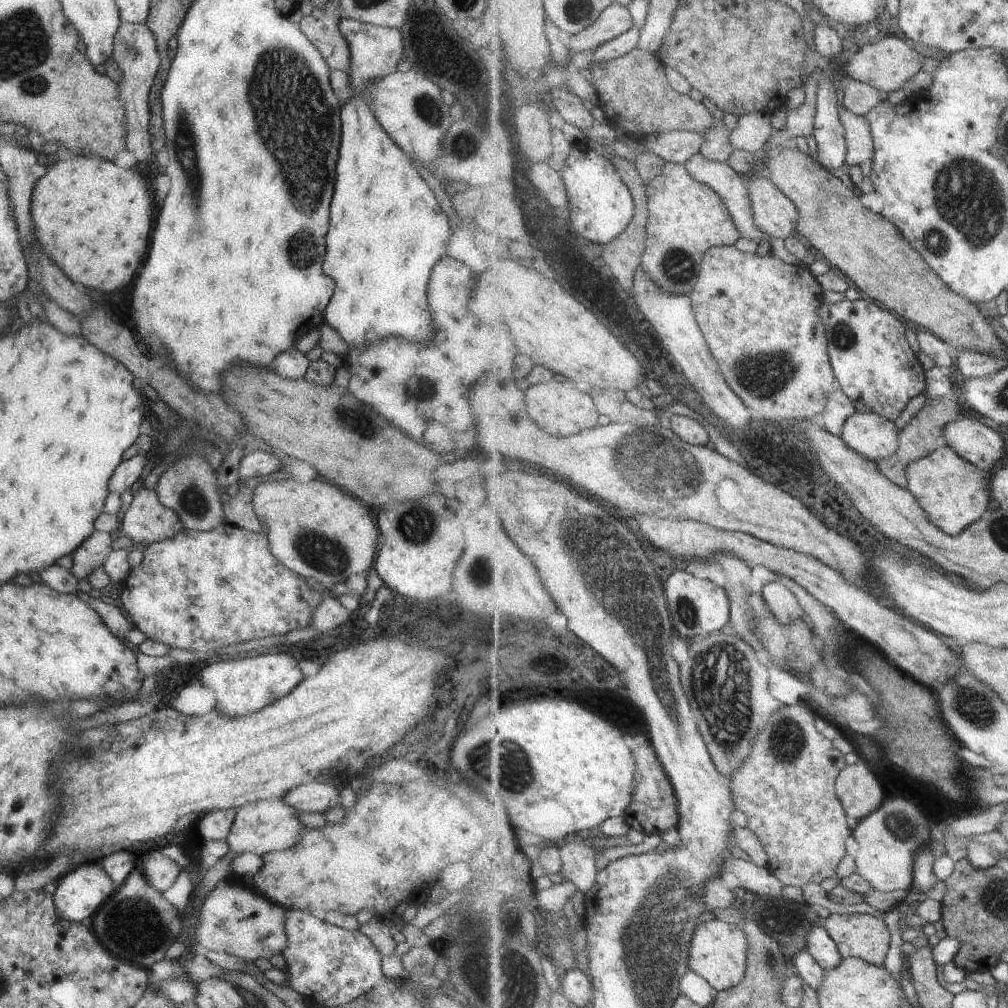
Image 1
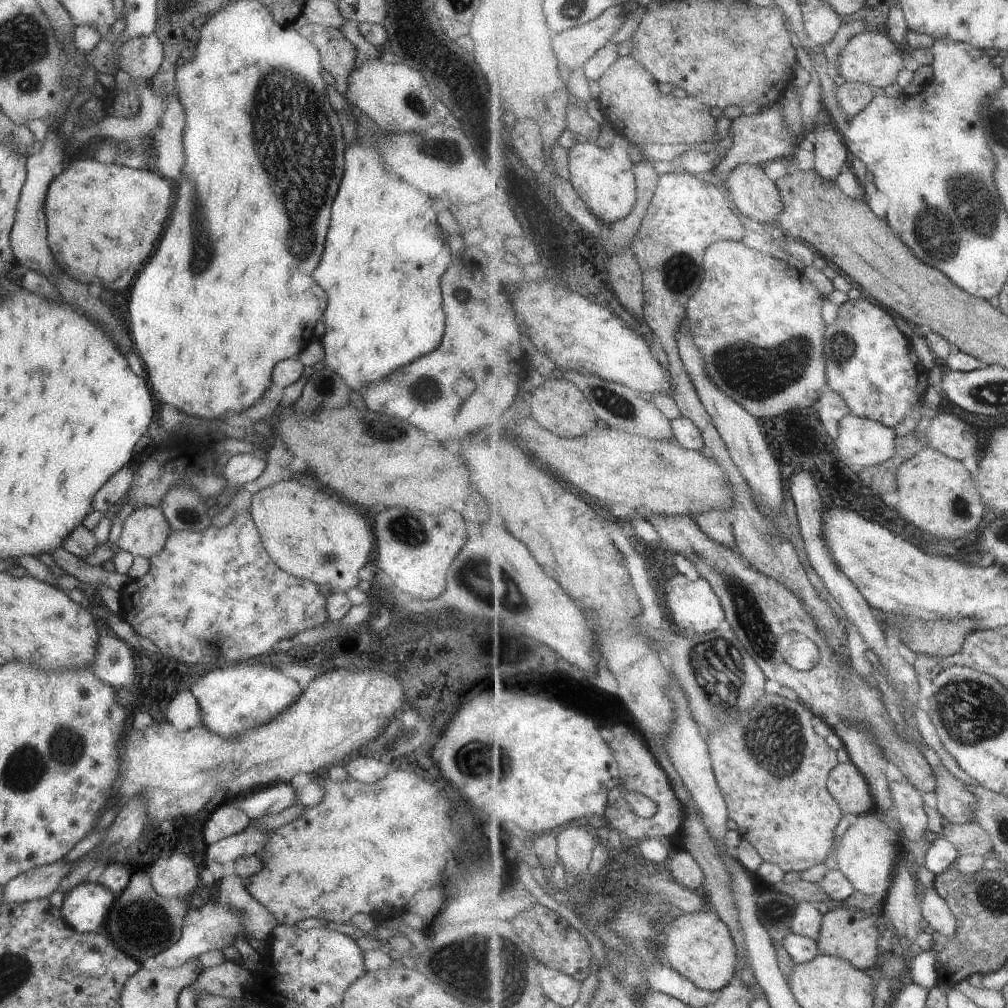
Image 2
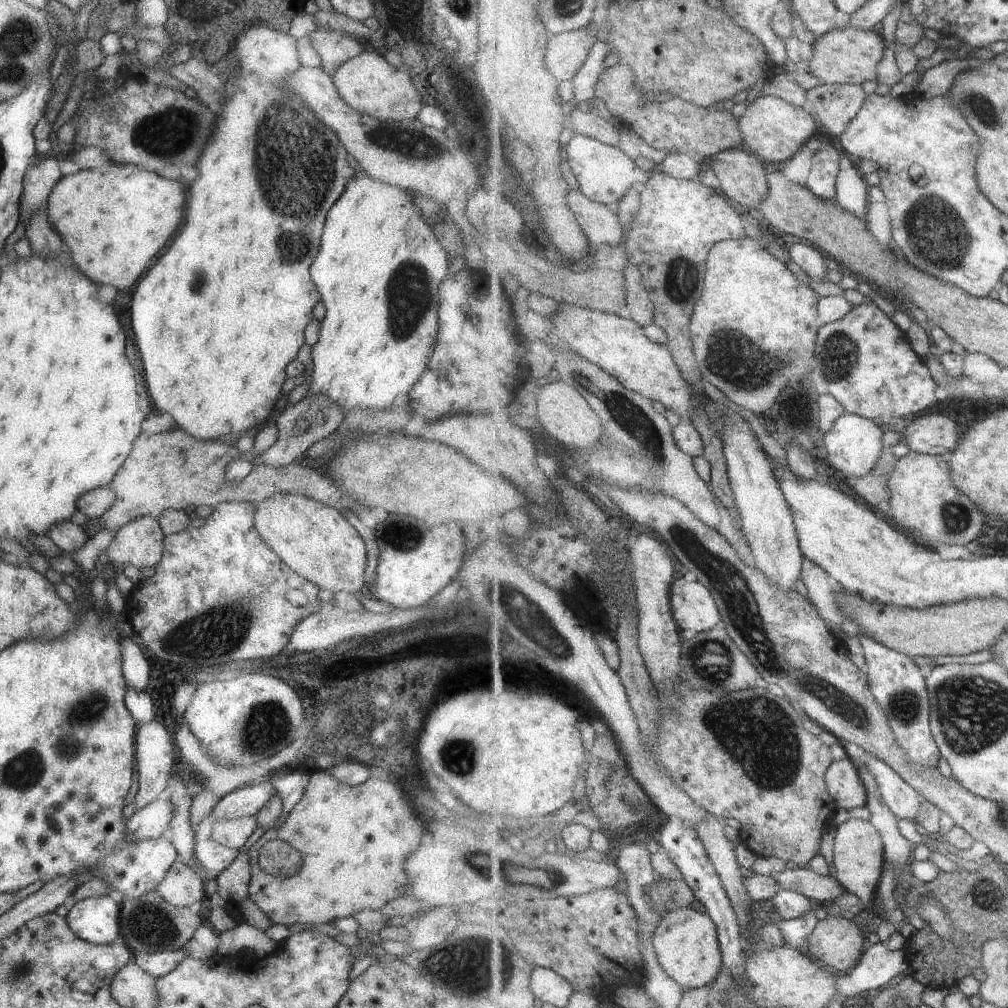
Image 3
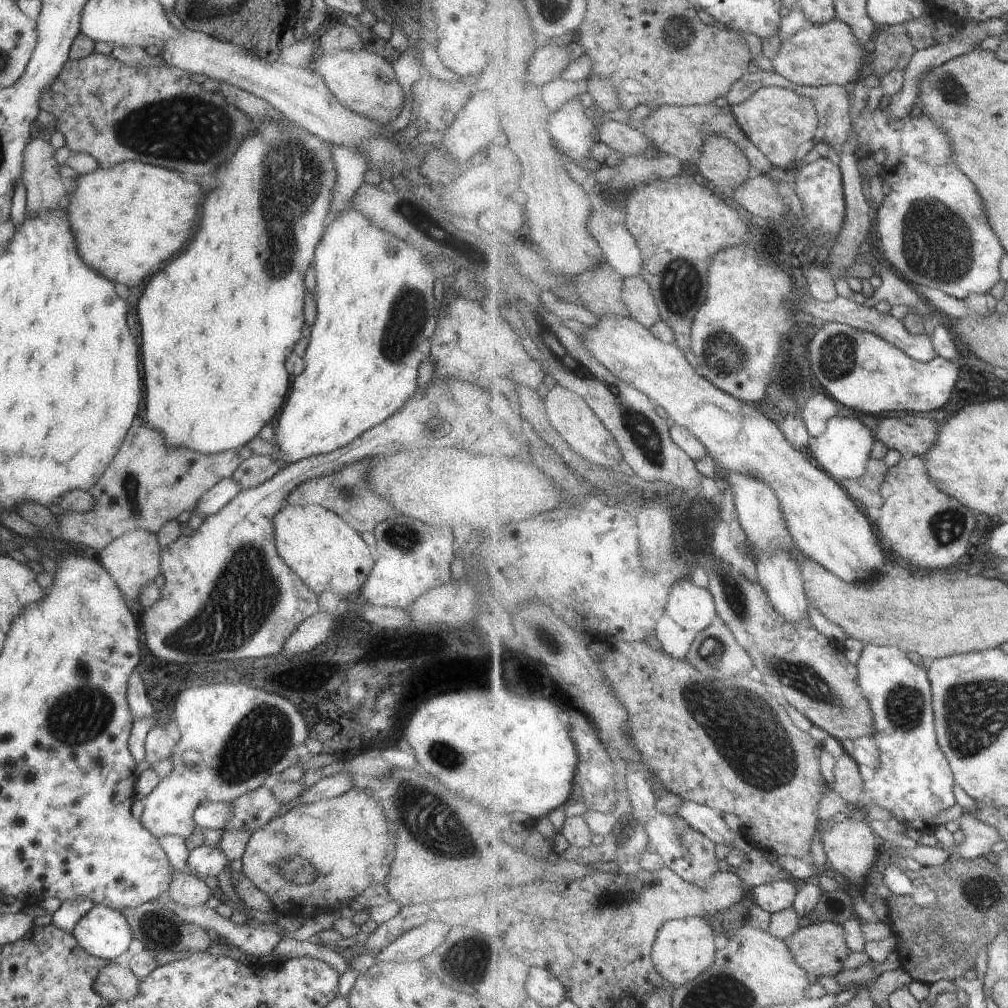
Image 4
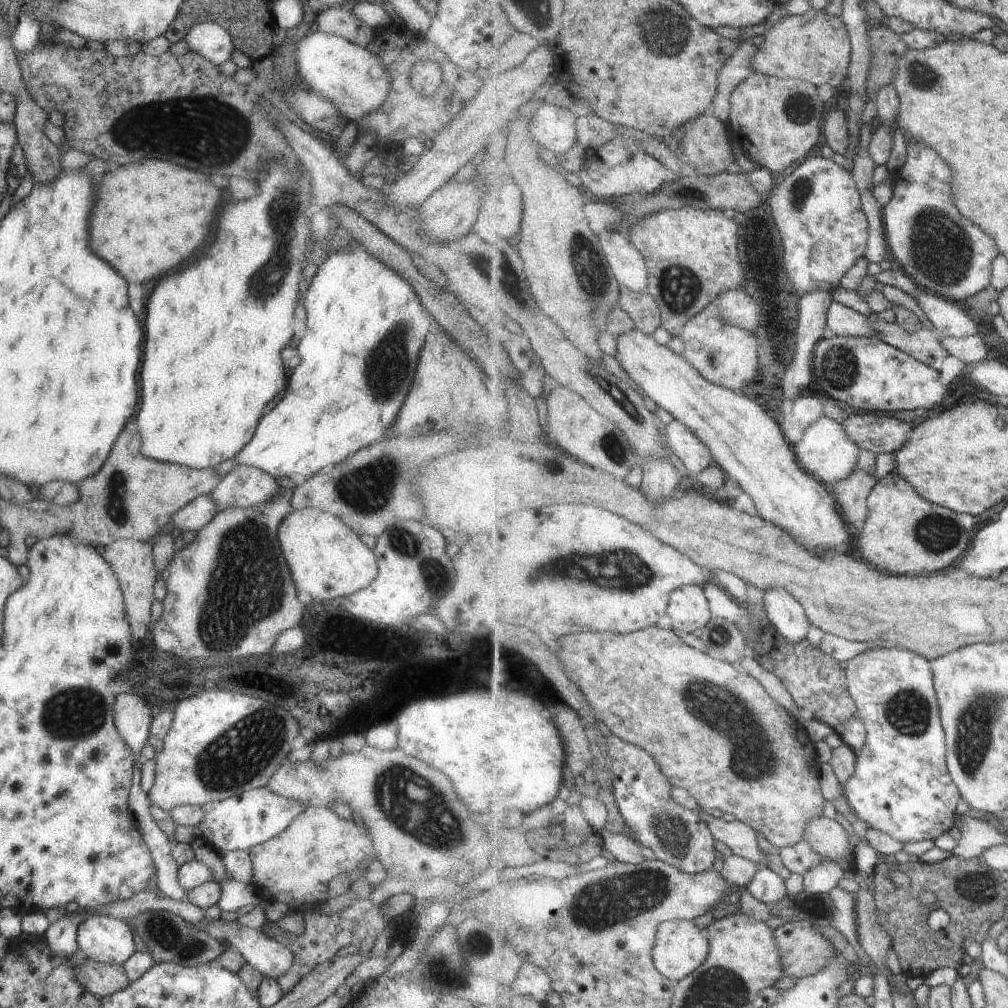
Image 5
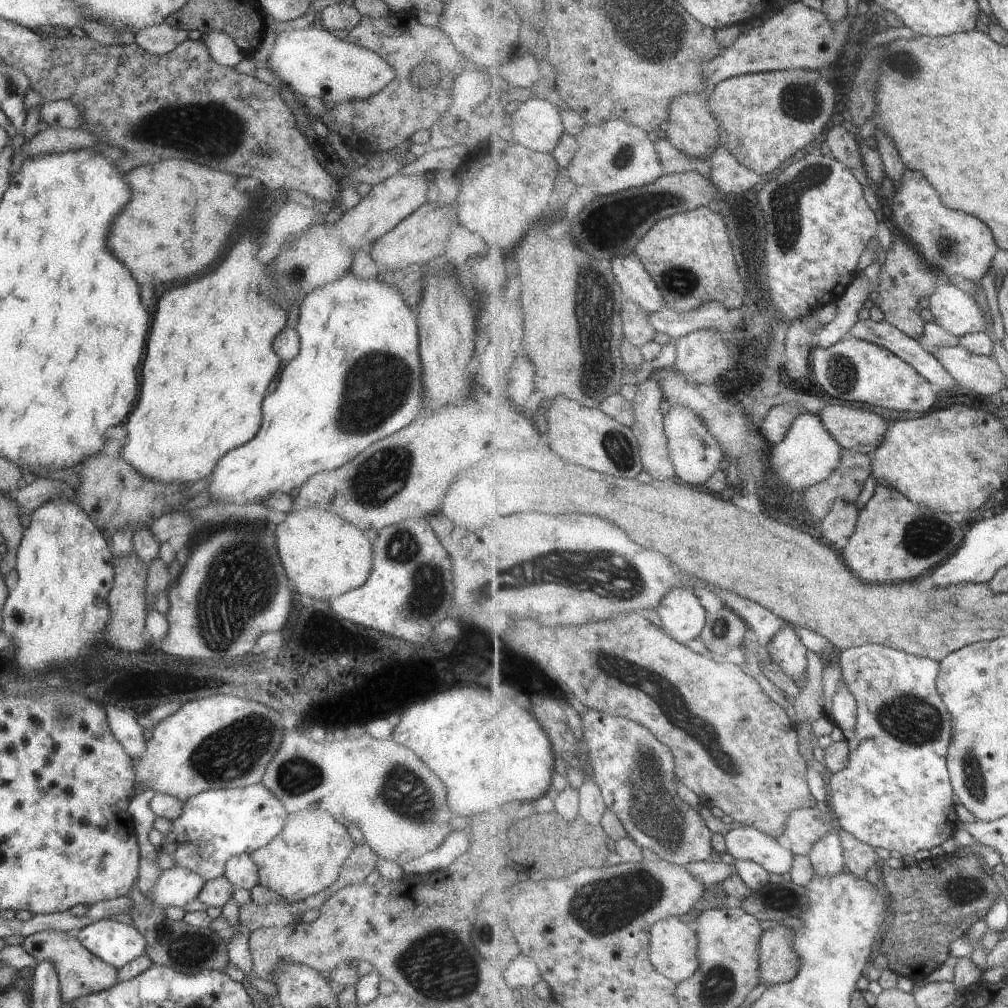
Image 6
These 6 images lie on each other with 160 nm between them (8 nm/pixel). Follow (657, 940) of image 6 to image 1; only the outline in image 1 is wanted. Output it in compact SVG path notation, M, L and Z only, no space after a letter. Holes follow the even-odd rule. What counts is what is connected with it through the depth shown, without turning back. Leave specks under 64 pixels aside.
M721 919L701 923L696 928L690 949L689 968L700 974L718 992L735 988L748 970L748 938L739 925Z

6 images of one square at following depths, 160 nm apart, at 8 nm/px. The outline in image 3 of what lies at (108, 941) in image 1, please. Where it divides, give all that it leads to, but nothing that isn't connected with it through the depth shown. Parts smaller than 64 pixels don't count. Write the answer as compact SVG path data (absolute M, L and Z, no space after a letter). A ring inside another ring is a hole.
M147 891L137 898L118 900L118 930L126 946L135 953L152 953L157 951L174 951L185 946L191 940L201 918L188 906L174 907L167 904L157 891Z

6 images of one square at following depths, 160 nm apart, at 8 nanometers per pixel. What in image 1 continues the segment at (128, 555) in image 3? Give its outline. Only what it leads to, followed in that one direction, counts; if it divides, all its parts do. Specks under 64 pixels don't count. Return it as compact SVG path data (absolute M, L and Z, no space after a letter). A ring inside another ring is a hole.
M145 487L133 492L120 523L123 534L139 547L168 539L183 529L175 512L159 502L155 489Z

